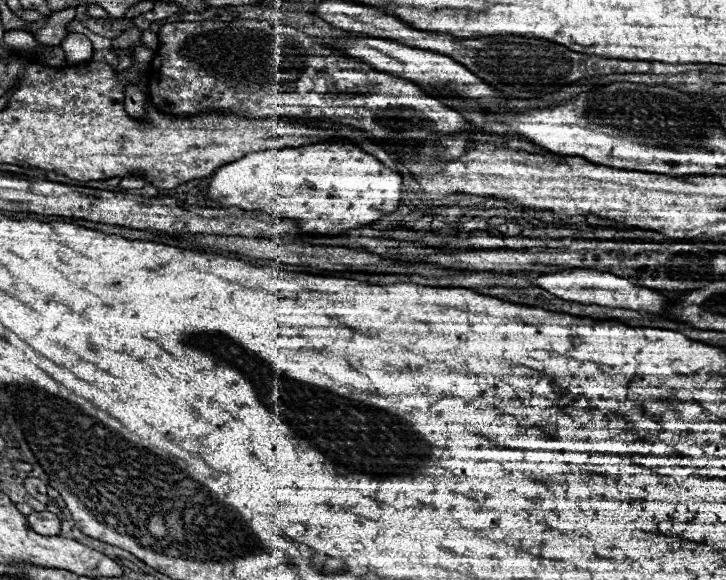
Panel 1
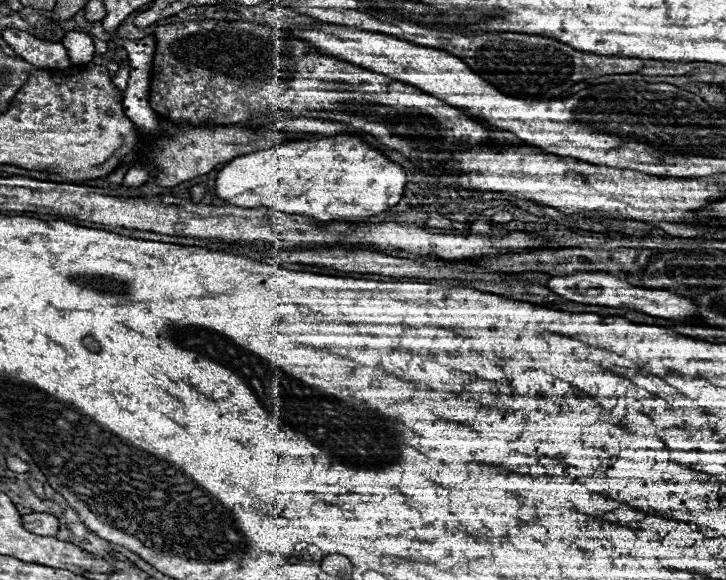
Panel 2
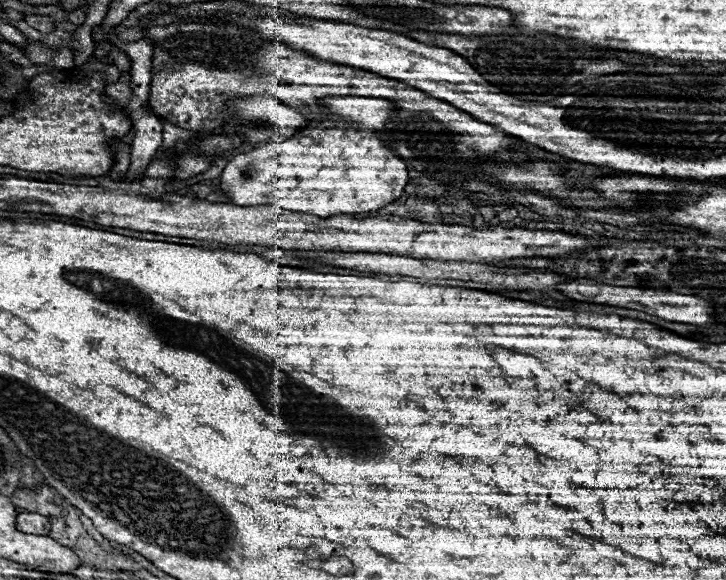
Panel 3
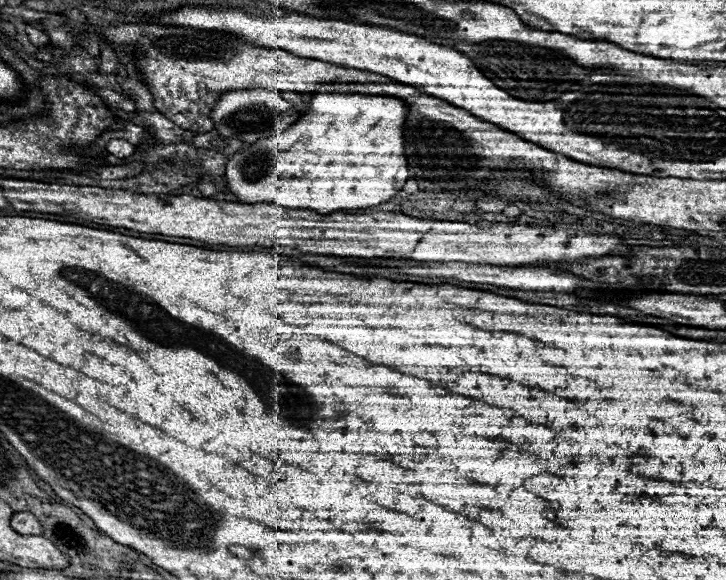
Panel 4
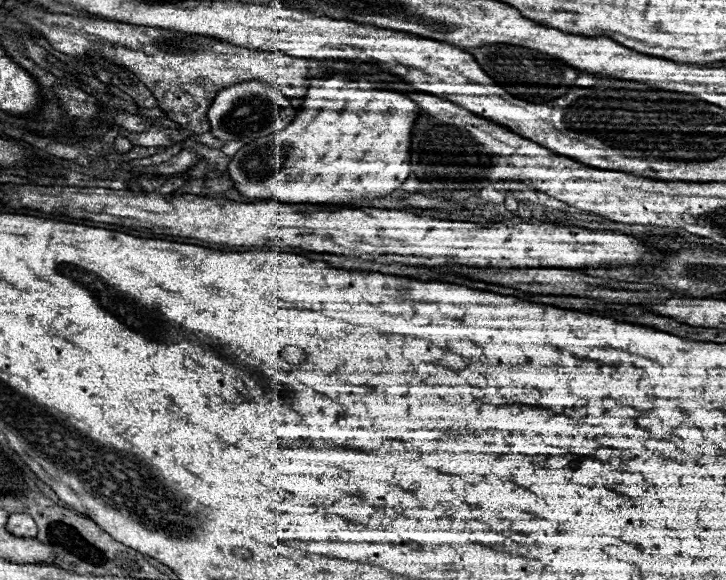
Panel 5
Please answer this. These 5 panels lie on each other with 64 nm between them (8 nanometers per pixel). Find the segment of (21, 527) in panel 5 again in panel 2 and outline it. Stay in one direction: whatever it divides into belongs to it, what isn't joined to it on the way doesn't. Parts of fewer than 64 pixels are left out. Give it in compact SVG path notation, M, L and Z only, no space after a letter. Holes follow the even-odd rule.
M32 512L32 514L22 516L22 526L28 532L40 534L40 536L56 536L58 518L52 514L44 514L44 512Z

